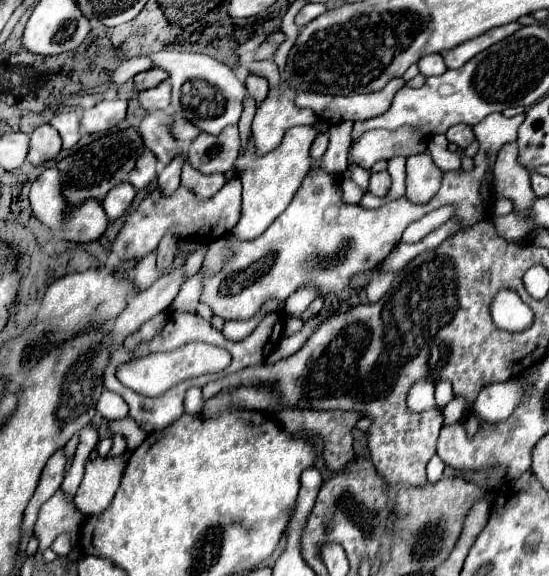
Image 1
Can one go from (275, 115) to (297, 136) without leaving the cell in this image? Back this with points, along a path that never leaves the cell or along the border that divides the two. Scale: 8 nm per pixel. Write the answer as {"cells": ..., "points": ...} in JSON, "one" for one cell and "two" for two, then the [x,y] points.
{"cells":"two","points":[[252,141],[255,147],[255,154],[257,156],[264,156],[280,145],[284,135],[292,127],[314,126]]}

